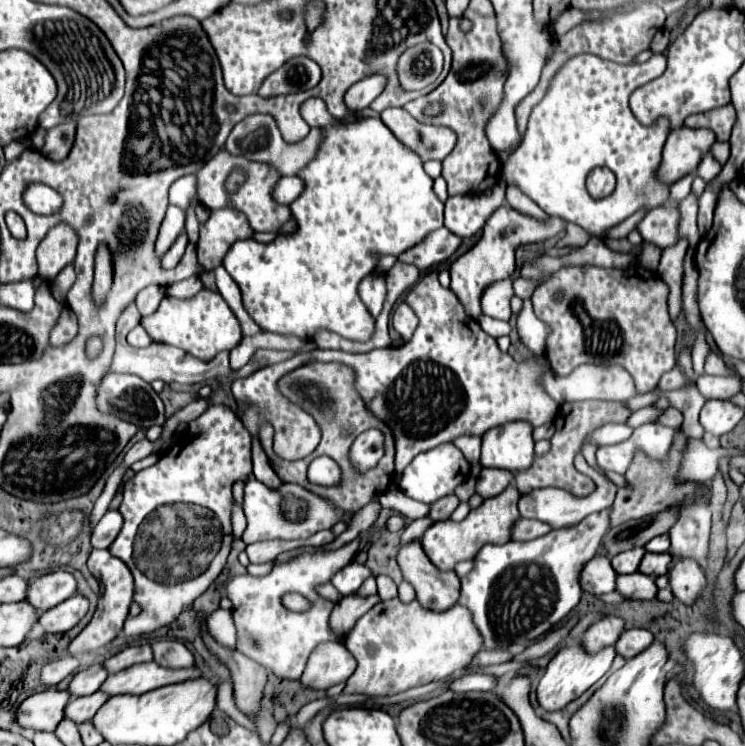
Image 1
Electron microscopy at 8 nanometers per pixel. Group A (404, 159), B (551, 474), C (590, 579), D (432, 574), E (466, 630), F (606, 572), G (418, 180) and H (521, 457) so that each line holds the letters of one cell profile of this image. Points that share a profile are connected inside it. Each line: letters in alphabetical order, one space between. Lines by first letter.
A G
B
C F
D
E
H

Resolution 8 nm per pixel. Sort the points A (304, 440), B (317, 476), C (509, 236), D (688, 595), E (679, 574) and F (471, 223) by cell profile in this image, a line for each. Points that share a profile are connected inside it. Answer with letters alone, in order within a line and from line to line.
A
B
C
D E
F

